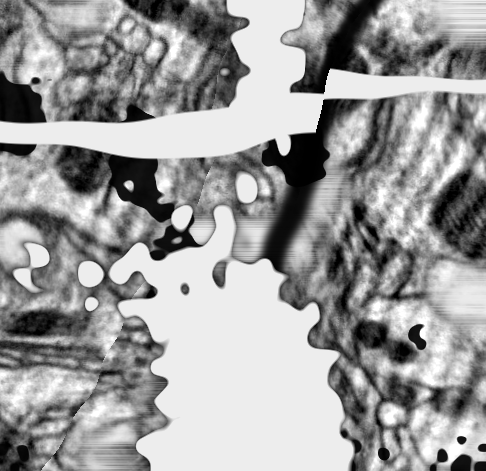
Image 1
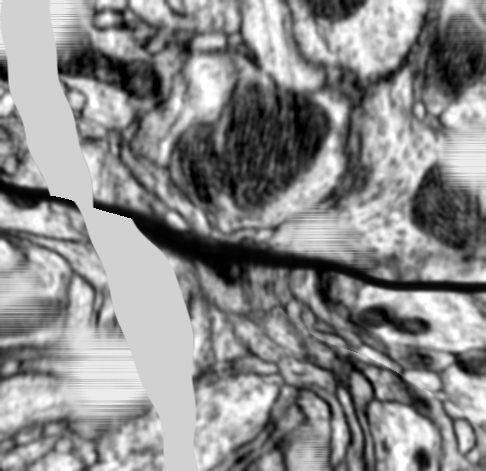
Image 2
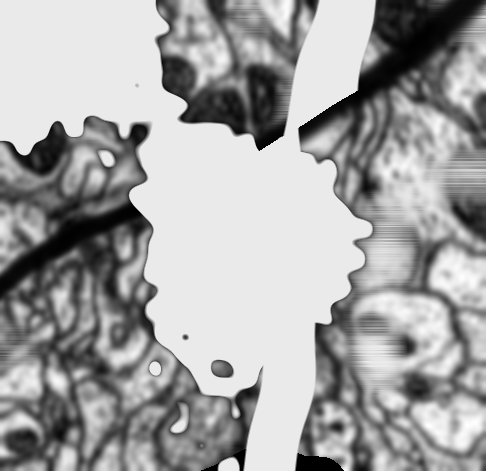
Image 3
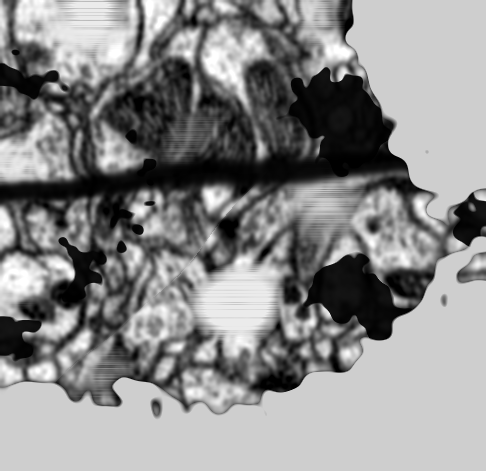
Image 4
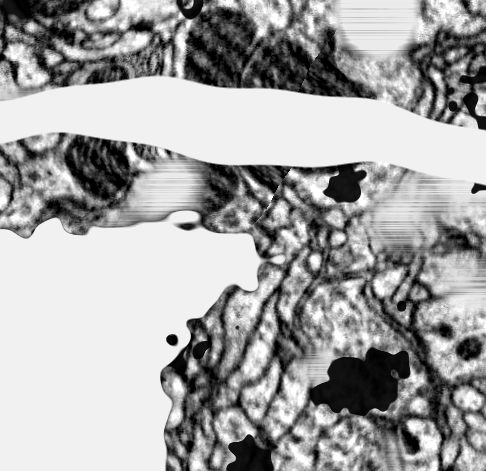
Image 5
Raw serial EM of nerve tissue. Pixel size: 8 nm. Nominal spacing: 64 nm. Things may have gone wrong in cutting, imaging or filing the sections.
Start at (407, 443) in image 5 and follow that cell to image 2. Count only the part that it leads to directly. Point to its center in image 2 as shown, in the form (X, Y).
(407, 443)

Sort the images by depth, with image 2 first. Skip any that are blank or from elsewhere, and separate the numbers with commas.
2, 1, 4, 3, 5

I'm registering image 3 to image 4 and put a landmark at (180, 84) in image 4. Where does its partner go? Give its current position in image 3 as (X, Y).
(256, 89)

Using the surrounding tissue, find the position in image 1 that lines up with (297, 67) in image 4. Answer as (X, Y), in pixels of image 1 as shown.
(201, 47)

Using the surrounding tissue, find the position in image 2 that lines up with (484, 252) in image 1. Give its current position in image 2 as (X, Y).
(468, 238)

